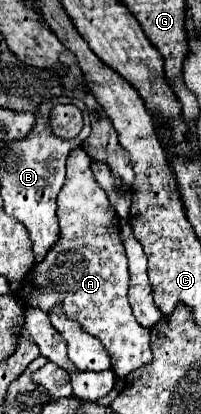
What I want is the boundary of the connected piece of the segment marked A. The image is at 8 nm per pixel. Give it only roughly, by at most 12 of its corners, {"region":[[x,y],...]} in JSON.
{"region":[[83,148],[57,196],[61,240],[17,298],[101,338],[115,374],[149,364],[127,302],[119,218]]}

